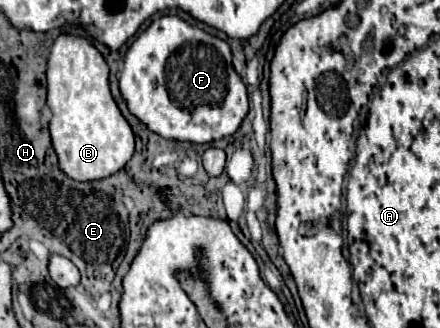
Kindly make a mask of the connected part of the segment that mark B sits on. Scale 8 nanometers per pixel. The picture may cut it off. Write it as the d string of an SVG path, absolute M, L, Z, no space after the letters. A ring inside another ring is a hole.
M62 33L56 37L50 59L48 59L48 107L52 111L50 119L50 133L52 133L52 143L58 153L58 161L62 171L76 179L76 181L96 181L110 177L118 173L132 157L134 153L134 133L128 125L128 121L122 117L112 93L110 93L110 83L108 83L108 63L104 55L96 49L92 41L80 35L70 35Z

